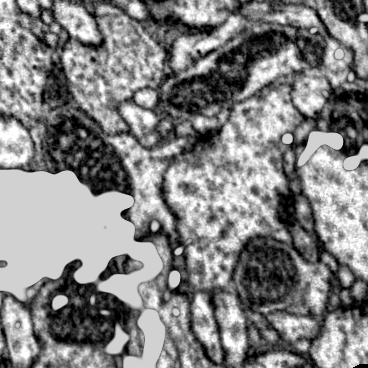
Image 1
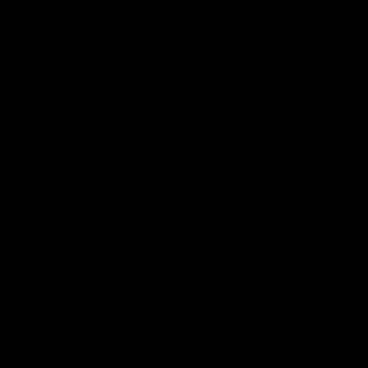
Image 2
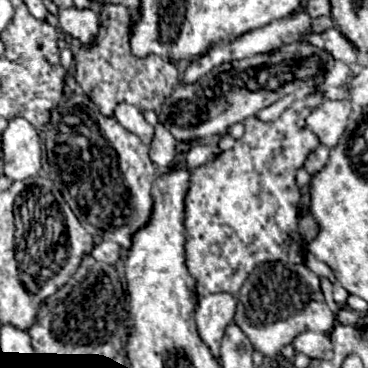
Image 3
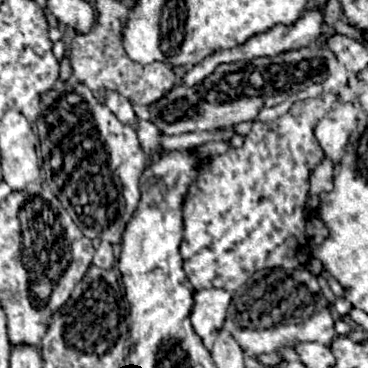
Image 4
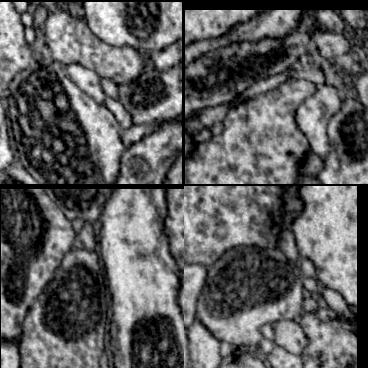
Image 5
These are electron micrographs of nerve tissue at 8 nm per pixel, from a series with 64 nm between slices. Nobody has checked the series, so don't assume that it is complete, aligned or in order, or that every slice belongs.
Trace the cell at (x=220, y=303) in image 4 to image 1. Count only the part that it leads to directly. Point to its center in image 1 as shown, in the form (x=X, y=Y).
(x=206, y=329)

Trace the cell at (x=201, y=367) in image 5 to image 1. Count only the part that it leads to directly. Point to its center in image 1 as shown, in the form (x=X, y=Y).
(x=232, y=318)

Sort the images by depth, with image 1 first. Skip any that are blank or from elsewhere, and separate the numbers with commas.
1, 3, 4, 5

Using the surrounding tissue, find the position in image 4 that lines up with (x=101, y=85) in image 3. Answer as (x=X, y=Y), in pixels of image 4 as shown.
(x=98, y=81)

